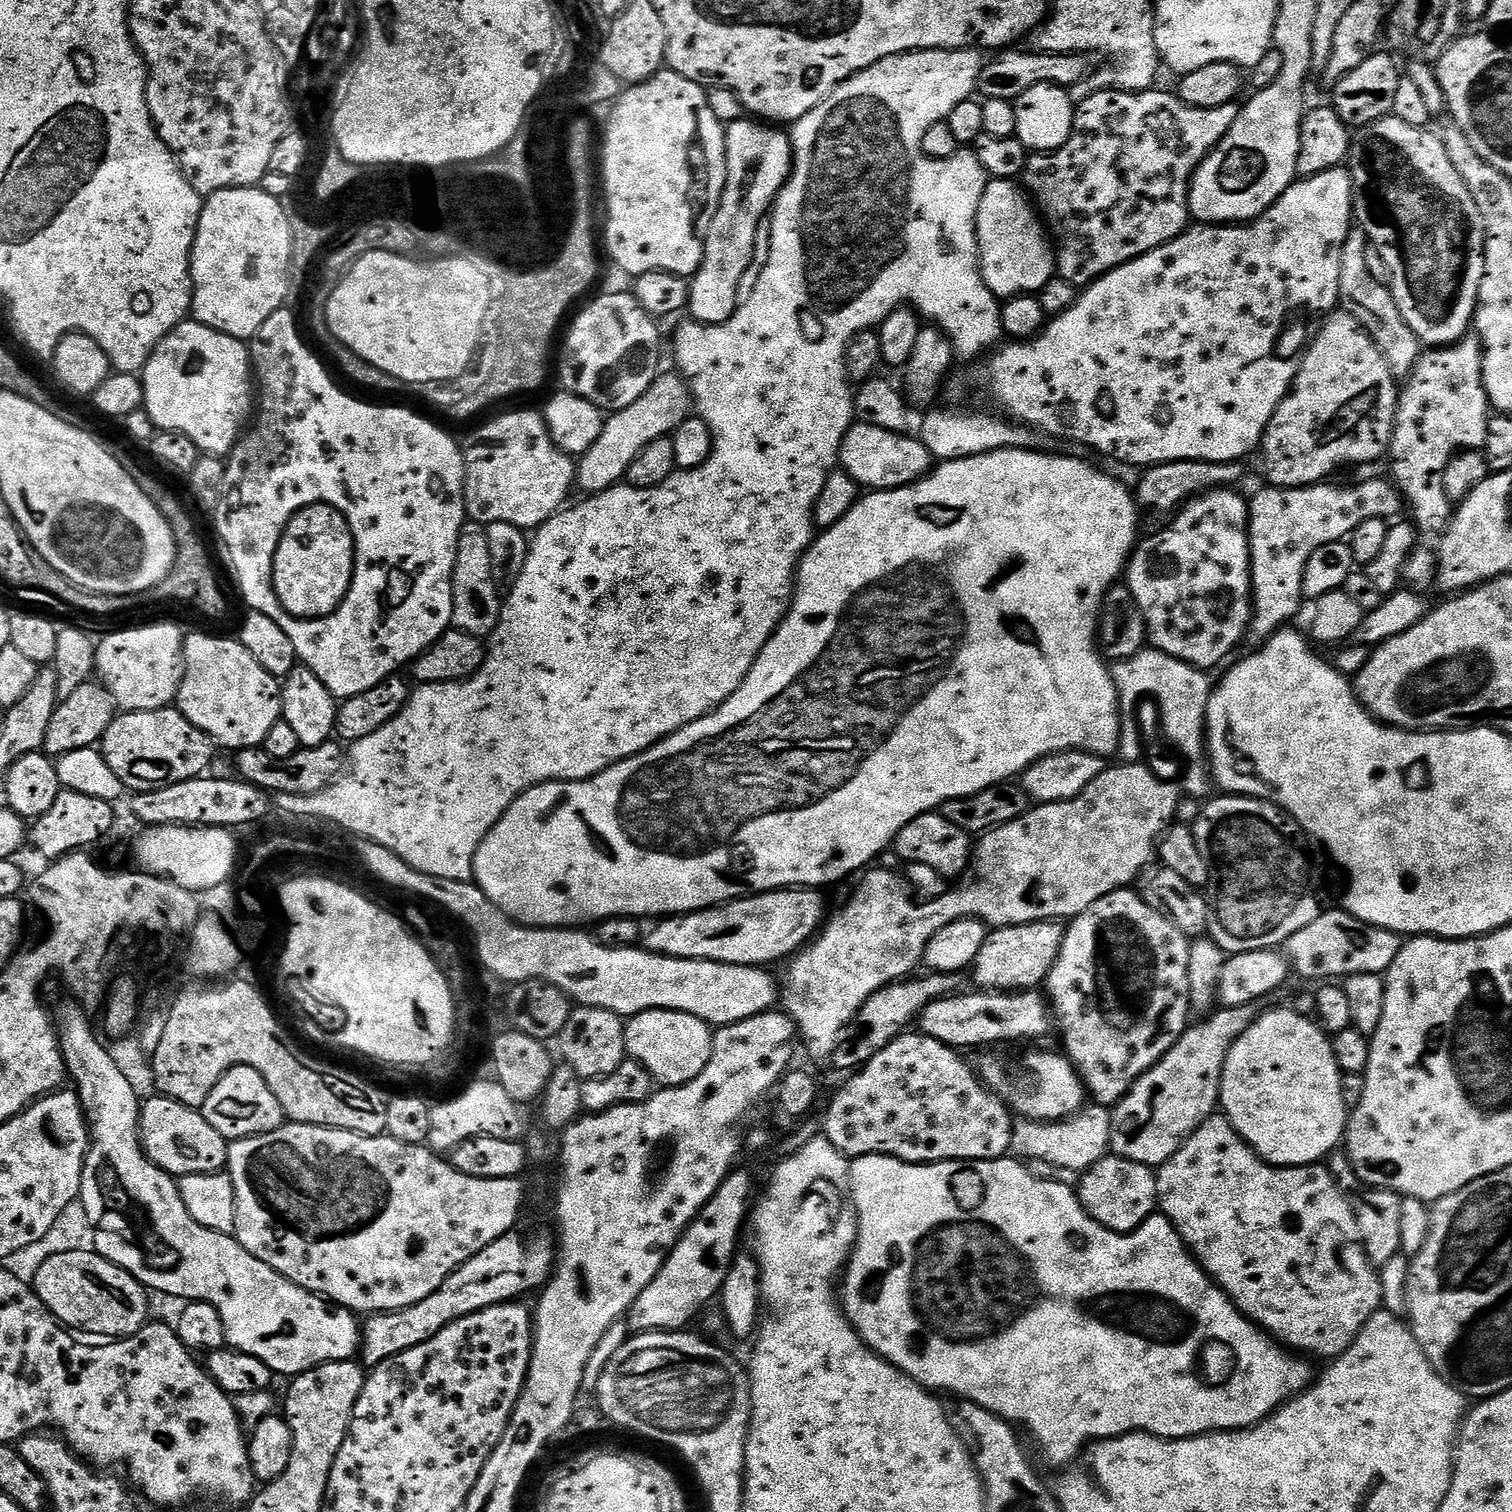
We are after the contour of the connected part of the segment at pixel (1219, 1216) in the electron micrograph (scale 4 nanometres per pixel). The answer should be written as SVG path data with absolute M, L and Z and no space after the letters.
M1213 1114L1203 1120L1184 1141L1184 1145L1164 1164L1159 1165L1156 1172L1156 1203L1159 1211L1178 1230L1197 1264L1212 1277L1214 1283L1236 1303L1236 1308L1243 1316L1248 1317L1258 1328L1264 1329L1273 1340L1289 1350L1312 1356L1328 1356L1335 1358L1343 1354L1358 1338L1360 1331L1370 1322L1375 1312L1382 1308L1382 1286L1380 1273L1369 1262L1362 1242L1362 1234L1358 1230L1358 1218L1354 1218L1354 1210L1346 1202L1346 1198L1338 1190L1334 1178L1323 1163L1303 1164L1301 1168L1278 1168L1261 1160L1234 1130L1234 1126L1223 1114Z

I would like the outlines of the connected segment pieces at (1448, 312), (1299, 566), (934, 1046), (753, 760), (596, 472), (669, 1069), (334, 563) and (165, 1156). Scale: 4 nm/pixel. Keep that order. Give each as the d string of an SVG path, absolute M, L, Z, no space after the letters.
M1391 115L1382 120L1376 120L1372 124L1359 129L1352 137L1352 149L1348 151L1346 167L1352 179L1352 214L1355 223L1368 236L1368 243L1378 250L1382 262L1386 262L1386 270L1390 277L1392 297L1410 330L1418 337L1424 346L1447 346L1456 344L1469 335L1474 324L1478 294L1482 286L1482 274L1484 273L1484 223L1480 217L1478 206L1458 170L1450 166L1450 154L1446 154L1446 146L1439 135L1436 136L1428 128L1415 128L1398 117Z
M1391 479L1384 480L1364 480L1361 484L1352 484L1349 488L1343 488L1340 484L1332 484L1336 482L1321 482L1318 484L1309 484L1306 488L1273 488L1264 486L1264 489L1257 494L1256 497L1251 497L1248 506L1248 545L1250 546L1250 562L1252 563L1252 623L1248 629L1247 639L1253 640L1253 645L1259 646L1265 640L1280 631L1281 628L1291 625L1292 619L1300 612L1300 602L1303 597L1303 571L1306 570L1307 563L1310 561L1310 556L1314 554L1319 547L1326 546L1328 543L1338 543L1347 541L1351 537L1354 530L1358 530L1358 526L1362 526L1362 522L1370 522L1370 518L1378 518L1379 520L1391 521L1393 518L1399 517L1400 504L1402 508L1402 497L1395 484Z
M909 1030L904 1035L894 1038L890 1046L883 1048L874 1058L870 1058L865 1064L851 1073L852 1076L837 1092L824 1116L823 1135L835 1146L843 1156L855 1158L858 1156L893 1156L899 1160L905 1160L907 1164L936 1164L939 1160L998 1160L1009 1155L1012 1146L1013 1113L1007 1103L997 1096L987 1084L984 1083L979 1071L971 1068L963 1060L961 1053L955 1048L946 1046L934 1038L925 1036L916 1030Z
M1003 448L1003 449L1002 449L1002 450L998 450L998 451L997 451L997 452L987 452L987 453L986 453L986 454L978 454L978 455L977 455L977 456L967 456L967 457L966 457L966 458L962 458L962 459L961 459L961 460L946 460L946 461L943 461L943 462L940 462L940 463L937 463L937 464L936 464L936 465L935 465L935 467L933 467L933 469L932 469L932 471L931 471L931 473L930 473L930 474L929 474L929 475L927 475L927 476L925 476L925 477L924 477L924 479L923 479L923 480L919 480L919 481L918 481L918 483L917 483L917 484L908 484L908 485L907 485L907 486L905 486L905 487L904 487L904 488L889 488L889 489L888 489L888 491L886 491L886 492L878 492L878 491L875 491L875 490L872 490L872 491L869 491L869 492L868 492L868 493L867 493L867 494L864 494L864 495L861 495L861 497L860 497L860 499L859 499L859 500L857 500L857 502L856 502L856 504L855 504L855 505L854 505L854 506L853 506L853 508L851 508L851 510L850 510L850 511L849 511L849 512L848 512L848 513L847 513L847 514L846 514L846 518L842 518L842 519L841 519L841 520L839 520L839 521L838 521L838 523L836 523L836 524L835 524L835 526L833 526L833 527L832 527L832 528L825 528L825 529L823 529L823 531L821 531L821 532L820 532L820 533L819 533L819 535L817 535L817 536L816 536L816 537L815 537L815 539L813 539L813 541L812 541L812 543L811 543L811 545L810 545L810 547L809 547L809 549L808 549L808 551L807 551L807 552L805 552L805 554L804 554L804 557L803 557L803 559L801 559L801 560L800 560L800 566L799 566L799 568L797 568L797 570L796 570L796 578L797 578L797 581L798 581L798 591L797 591L797 592L796 592L796 593L795 593L795 596L794 596L794 599L793 599L793 601L792 601L792 603L791 603L791 605L790 605L790 611L789 611L789 612L788 612L788 613L787 613L787 615L785 615L785 618L784 618L784 622L783 622L783 624L781 624L781 625L780 625L780 627L779 627L779 628L777 628L777 629L776 629L776 632L775 632L775 633L774 633L774 634L773 634L773 635L772 635L772 636L771 636L771 637L770 637L770 638L769 638L769 639L768 639L768 641L767 641L767 642L766 642L766 646L765 646L765 647L764 647L764 649L763 649L763 650L762 650L762 651L761 651L761 652L760 652L760 656L759 656L759 657L758 657L758 658L757 658L757 659L756 659L756 660L755 660L755 662L753 662L753 664L752 664L752 668L751 668L751 669L750 669L750 670L749 670L749 672L748 672L748 677L746 677L746 678L745 678L745 679L744 679L744 680L743 680L743 681L742 681L742 682L741 682L741 683L740 683L740 688L739 688L739 690L738 690L738 691L737 691L737 692L734 692L734 693L732 693L732 695L731 695L731 696L729 696L729 697L728 697L728 699L727 699L727 700L725 700L725 701L724 701L724 703L722 703L722 704L719 704L719 706L718 706L718 707L717 707L717 708L715 708L715 710L714 710L714 711L712 711L712 712L707 712L707 714L706 714L706 715L705 715L705 716L703 716L703 718L701 718L701 719L700 719L700 720L695 720L695 721L694 721L694 722L690 722L690 723L689 723L689 724L687 724L687 726L686 726L686 727L685 727L685 728L680 728L680 729L679 729L679 730L677 730L677 731L676 731L676 733L674 733L674 735L673 735L673 736L666 736L666 737L664 737L664 739L662 739L662 740L659 740L659 741L658 741L658 742L657 742L657 743L656 743L656 745L654 745L654 747L652 747L652 748L647 748L647 749L646 749L646 750L645 750L645 752L639 752L639 754L637 754L637 755L636 755L636 756L632 756L632 757L631 757L631 758L629 758L629 759L628 759L628 760L623 760L623 761L622 761L622 762L618 762L618 763L617 763L617 764L615 764L615 765L614 765L614 766L610 766L610 767L609 767L609 768L607 768L607 769L606 769L606 770L605 770L605 772L600 772L600 773L598 773L598 775L597 775L597 776L591 776L591 777L590 777L590 778L589 778L589 779L588 779L588 780L566 780L566 781L562 781L562 780L551 780L551 782L550 782L550 783L548 783L548 784L536 784L536 785L535 785L535 786L534 786L534 787L533 787L533 788L531 788L531 789L530 789L530 790L526 790L526 791L525 791L525 792L524 792L524 793L522 793L522 794L521 794L521 795L520 795L520 796L519 796L519 797L518 797L518 799L516 799L516 800L515 800L515 802L513 802L513 804L512 804L512 805L510 805L510 807L508 807L508 808L507 808L507 809L506 809L506 811L504 811L504 813L503 813L503 814L502 814L502 818L501 818L501 819L500 819L500 821L498 821L498 822L497 822L497 823L496 823L496 824L495 824L495 825L494 825L494 826L493 826L493 827L492 827L492 829L491 829L491 830L490 830L490 834L486 834L486 838L485 838L485 839L484 839L484 840L483 840L483 842L482 842L482 843L481 843L481 844L480 844L480 845L479 845L479 846L478 846L478 854L474 854L474 862L473 862L473 863L472 863L472 874L473 874L473 877L474 877L474 883L476 883L476 885L477 885L477 886L479 886L479 888L480 888L480 889L482 889L482 890L483 890L483 891L484 891L484 893L485 893L485 894L486 894L486 898L490 898L490 902L494 902L494 903L495 903L495 904L497 904L497 905L498 905L498 907L500 907L500 909L502 909L502 910L503 910L503 912L505 912L505 914L506 914L506 915L508 915L508 916L509 916L509 918L511 918L511 920L515 920L515 921L516 921L516 923L517 923L517 924L526 924L526 925L528 925L528 927L530 927L530 928L571 928L571 929L575 929L575 928L576 928L576 927L577 927L577 926L588 926L588 925L584 925L584 924L589 924L589 926L595 926L595 925L597 925L597 924L599 924L599 923L600 923L600 921L602 921L602 920L612 920L612 919L614 919L614 917L615 917L615 916L630 916L630 917L633 917L633 918L645 918L645 917L644 917L644 916L656 916L656 917L652 917L652 918L667 918L667 917L669 917L669 916L679 916L679 917L681 917L681 916L683 916L683 915L685 915L685 914L687 914L687 913L690 913L690 912L703 912L703 911L704 911L704 909L706 909L706 908L714 908L714 907L717 907L717 906L719 906L719 905L721 905L721 904L728 904L728 903L729 903L729 902L730 902L730 901L731 901L731 900L742 900L742 899L744 899L744 897L745 897L745 896L754 896L754 895L757 895L757 894L759 894L759 893L761 893L761 892L778 892L778 891L780 891L780 889L781 889L781 888L807 888L807 889L809 889L809 890L820 890L820 889L823 889L823 887L822 887L822 886L823 886L823 884L836 884L836 883L838 883L838 882L839 882L839 880L844 880L844 879L846 879L846 878L847 878L847 876L852 876L852 875L854 875L854 874L855 874L855 872L856 872L856 871L858 871L858 872L857 872L857 873L859 873L859 872L860 872L860 871L861 871L861 870L864 870L864 869L867 869L867 868L868 868L868 867L869 867L869 865L871 865L871 864L872 864L872 863L873 863L873 861L872 861L872 862L871 862L871 860L872 860L872 859L874 859L874 858L875 858L875 856L876 856L876 855L878 855L878 854L879 854L879 852L880 852L880 851L882 851L882 850L883 850L883 848L884 848L884 847L886 847L886 846L887 846L887 844L888 844L888 847L889 847L889 845L891 845L891 844L892 844L892 843L893 843L893 841L895 841L895 838L896 838L896 836L897 836L897 835L898 835L898 834L899 834L899 832L900 832L900 831L901 831L901 830L903 830L903 829L904 829L904 828L905 828L905 826L907 826L907 824L909 824L909 823L910 823L910 822L911 822L911 820L913 820L913 819L914 819L914 818L918 818L918 817L919 817L919 816L922 816L922 815L925 815L925 814L932 814L932 813L935 813L935 812L936 812L936 811L937 811L937 810L939 810L939 808L941 808L941 806L942 806L942 805L944 805L944 803L945 803L945 802L946 802L946 801L947 801L947 800L953 800L953 799L954 799L954 798L966 798L966 797L967 797L967 796L973 796L973 795L974 795L974 794L978 794L978 793L979 793L979 792L981 792L981 791L982 791L982 790L986 790L986 789L987 789L987 788L992 788L992 787L993 787L993 786L994 786L994 785L996 785L996 784L1002 784L1002 783L1005 783L1005 782L1008 782L1008 781L1011 781L1011 780L1012 780L1012 779L1013 779L1013 778L1016 778L1016 777L1019 777L1019 776L1020 776L1020 775L1021 775L1021 774L1023 774L1023 773L1024 773L1024 772L1025 772L1025 771L1027 771L1027 769L1028 769L1028 768L1029 768L1029 767L1031 767L1031 765L1032 765L1032 764L1033 764L1033 763L1035 763L1035 761L1036 761L1036 760L1040 760L1040 759L1044 759L1044 758L1046 758L1046 757L1047 757L1047 756L1048 756L1048 755L1058 755L1058 754L1059 754L1059 753L1060 753L1060 752L1089 752L1089 754L1090 754L1090 755L1096 755L1096 756L1100 756L1100 757L1103 757L1103 758L1111 758L1111 757L1110 757L1110 756L1113 756L1113 757L1115 757L1115 756L1116 756L1116 755L1117 755L1117 753L1119 753L1119 751L1120 751L1120 734L1121 734L1121 707L1120 707L1120 695L1119 695L1119 694L1118 694L1118 693L1116 693L1116 684L1115 684L1115 682L1113 682L1113 680L1112 680L1112 673L1111 673L1111 671L1110 671L1110 668L1109 668L1109 665L1108 665L1108 664L1107 664L1107 663L1106 663L1106 661L1105 661L1105 659L1104 659L1104 657L1103 657L1103 655L1101 655L1101 653L1100 653L1100 652L1099 652L1099 651L1098 651L1098 629L1099 629L1099 627L1100 627L1100 614L1101 614L1101 612L1103 612L1103 610L1104 610L1104 599L1105 599L1105 598L1107 598L1107 596L1108 596L1108 592L1109 592L1109 591L1110 591L1110 590L1111 590L1111 589L1112 589L1112 587L1114 587L1114 585L1115 585L1115 584L1117 584L1117 583L1118 583L1118 581L1119 581L1119 580L1120 580L1120 579L1121 579L1121 577L1123 577L1123 576L1124 576L1124 575L1125 575L1125 572L1126 572L1126 569L1127 569L1127 567L1128 567L1128 562L1129 562L1129 560L1131 560L1131 559L1132 559L1132 554L1133 554L1133 551L1134 551L1134 549L1135 549L1135 547L1136 547L1136 545L1137 545L1137 543L1138 543L1138 535L1137 535L1137 536L1136 536L1136 531L1138 531L1138 530L1139 530L1139 528L1140 528L1140 516L1139 516L1139 514L1140 514L1140 515L1141 515L1141 513L1140 513L1140 512L1139 512L1139 511L1138 511L1138 505L1137 505L1137 502L1136 502L1136 497L1135 497L1135 495L1134 495L1134 492L1133 492L1133 489L1132 489L1132 488L1131 488L1131 487L1129 487L1129 485L1128 485L1128 488L1127 488L1127 486L1126 486L1126 485L1124 485L1124 484L1123 484L1123 482L1122 482L1122 481L1120 481L1120 480L1115 480L1115 478L1114 478L1114 477L1112 477L1112 476L1111 476L1111 474L1110 474L1110 473L1108 473L1108 472L1103 472L1103 470L1102 470L1102 469L1100 469L1100 468L1095 468L1095 466L1094 466L1094 465L1092 465L1092 464L1087 464L1087 462L1086 462L1086 461L1084 461L1084 460L1079 460L1079 458L1078 458L1078 457L1076 457L1076 456L1047 456L1047 454L1046 454L1046 453L1044 453L1044 452L1036 452L1036 451L1037 451L1037 450L1029 450L1029 449L1026 449L1026 448Z
M657 375L655 382L638 398L638 402L630 402L622 410L611 413L604 421L602 434L598 434L598 442L586 450L584 456L579 457L576 465L576 484L584 491L584 494L604 492L608 488L614 488L627 477L630 470L630 462L663 436L671 436L682 422L687 420L694 412L692 390L688 387L683 376Z
M655 1008L639 1012L624 1025L626 1053L637 1060L650 1073L657 1085L677 1088L686 1082L696 1080L712 1057L713 1029L705 1020L694 1014L675 1012L669 1008Z
M312 504L292 516L272 564L272 584L280 605L292 617L317 620L336 612L356 568L356 543L345 516L329 504Z
M159 1094L140 1105L140 1147L154 1166L174 1178L221 1171L228 1163L228 1146L229 1141L206 1122L203 1111Z

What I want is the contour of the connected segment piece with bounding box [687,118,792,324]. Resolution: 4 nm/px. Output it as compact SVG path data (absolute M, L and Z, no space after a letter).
M745 118L727 125L726 166L728 177L718 210L704 237L704 257L700 269L691 277L687 311L698 324L721 324L736 313L738 282L754 258L758 226L765 223L776 196L792 175L792 137L768 122Z

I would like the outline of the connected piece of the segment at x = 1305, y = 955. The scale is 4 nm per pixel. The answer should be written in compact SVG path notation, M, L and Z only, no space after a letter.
M1324 910L1318 918L1314 918L1314 922L1310 922L1310 926L1302 926L1298 934L1284 941L1282 952L1295 975L1297 972L1304 980L1324 982L1329 978L1387 973L1394 958L1398 958L1401 943L1402 938L1396 932L1370 926L1343 910Z

